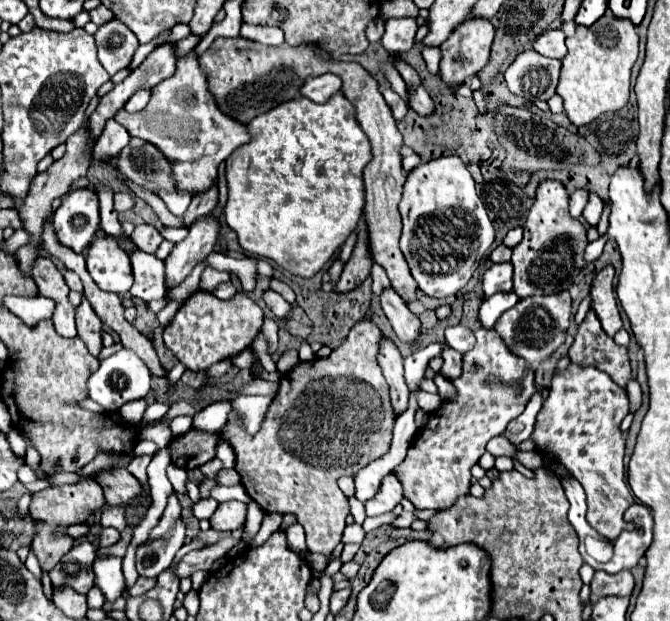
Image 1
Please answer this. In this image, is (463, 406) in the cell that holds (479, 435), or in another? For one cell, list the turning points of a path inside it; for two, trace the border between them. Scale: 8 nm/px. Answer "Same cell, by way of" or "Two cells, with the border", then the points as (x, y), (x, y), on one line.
Same cell, by way of (476, 421)

